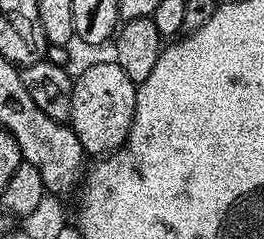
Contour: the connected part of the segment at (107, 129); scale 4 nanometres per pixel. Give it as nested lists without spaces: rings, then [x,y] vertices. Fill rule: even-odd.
[[[117,62],[110,64],[90,64],[74,80],[74,89],[70,95],[70,119],[68,121],[73,128],[76,138],[80,138],[80,146],[86,152],[87,157],[101,158],[110,155],[128,138],[130,127],[136,114],[136,94],[137,87],[124,74],[124,70]]]

